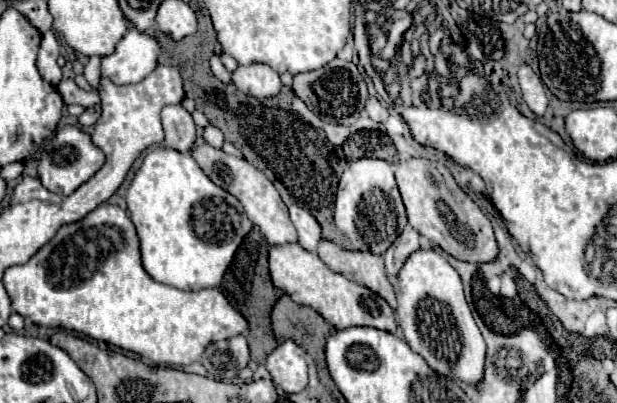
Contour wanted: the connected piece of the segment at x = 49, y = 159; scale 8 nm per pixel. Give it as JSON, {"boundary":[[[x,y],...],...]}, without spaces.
{"boundary":[[[65,125],[61,127],[55,137],[49,141],[49,147],[43,151],[41,159],[39,159],[39,179],[41,183],[59,195],[71,195],[81,183],[85,183],[89,177],[93,177],[97,173],[97,169],[101,169],[101,165],[105,163],[105,153],[101,153],[101,149],[93,143],[91,135],[83,129],[79,129],[77,125]]]}

